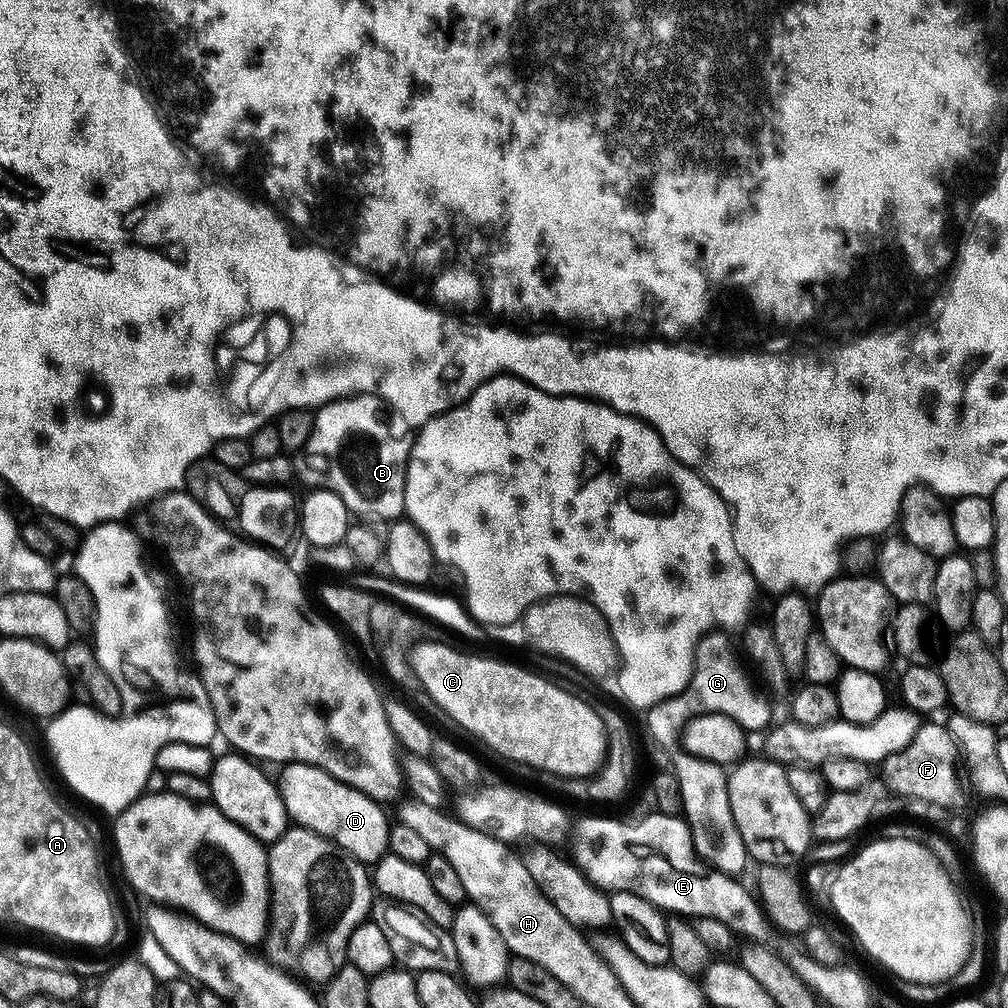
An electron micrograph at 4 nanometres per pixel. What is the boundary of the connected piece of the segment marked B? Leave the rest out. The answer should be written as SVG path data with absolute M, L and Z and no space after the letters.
M372 394L321 404L314 412L314 430L298 456L298 476L313 489L325 488L338 494L349 513L357 512L357 517L377 516L391 522L405 515L406 470L414 440L411 435L395 436L380 421L380 408L381 401Z

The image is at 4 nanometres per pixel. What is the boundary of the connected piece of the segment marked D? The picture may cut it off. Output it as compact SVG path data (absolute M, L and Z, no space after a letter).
M286 764L279 772L280 797L293 825L309 828L332 840L365 866L375 865L388 852L390 819L380 809L383 808L381 801L370 799L357 788L334 779L326 770L309 764Z

